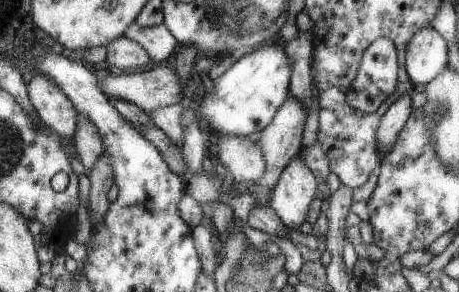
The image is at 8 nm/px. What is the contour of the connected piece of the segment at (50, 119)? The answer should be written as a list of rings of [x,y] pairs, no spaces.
[[[33,73],[27,85],[40,120],[53,128],[62,140],[72,141],[79,124],[79,112],[67,92],[51,76],[42,73]]]

